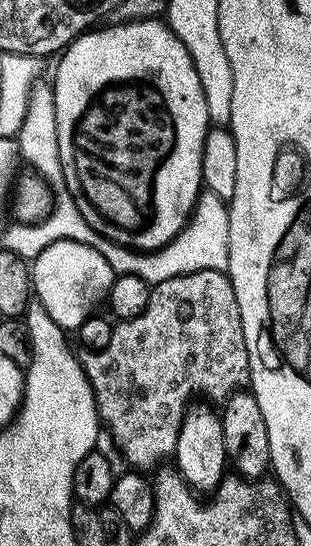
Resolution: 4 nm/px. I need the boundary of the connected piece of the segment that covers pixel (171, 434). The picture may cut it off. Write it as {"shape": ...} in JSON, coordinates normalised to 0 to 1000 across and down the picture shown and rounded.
{"shape":[[[640,495],[585,505],[559,505],[547,513],[521,513],[498,518],[482,529],[482,549],[469,564],[437,582],[386,586],[363,595],[354,630],[325,641],[286,641],[254,650],[257,672],[277,681],[289,711],[302,718],[309,753],[322,758],[322,771],[360,793],[386,832],[415,846],[421,859],[437,864],[489,864],[518,852],[524,839],[550,841],[566,830],[572,813],[572,791],[585,784],[592,760],[611,749],[614,733],[627,722],[659,722],[666,734],[682,740],[707,740],[762,720],[775,711],[801,705],[797,647],[791,645],[791,615],[778,608],[778,571],[765,564],[765,542],[752,535],[752,520],[733,511],[717,495]]]}

